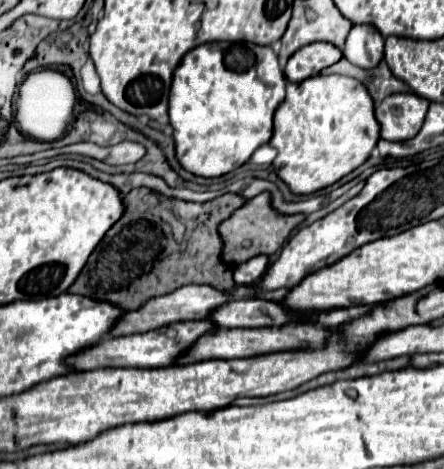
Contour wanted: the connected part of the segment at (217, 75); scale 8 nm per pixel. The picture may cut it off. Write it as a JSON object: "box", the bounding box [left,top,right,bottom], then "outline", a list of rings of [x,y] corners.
{"box":[169,42,285,178],"outline":[[[209,42],[187,52],[173,72],[169,94],[169,124],[173,126],[175,156],[179,164],[187,172],[203,178],[223,176],[245,164],[261,144],[271,140],[273,114],[285,98],[285,84],[283,68],[271,46],[257,46],[251,42]]]}

